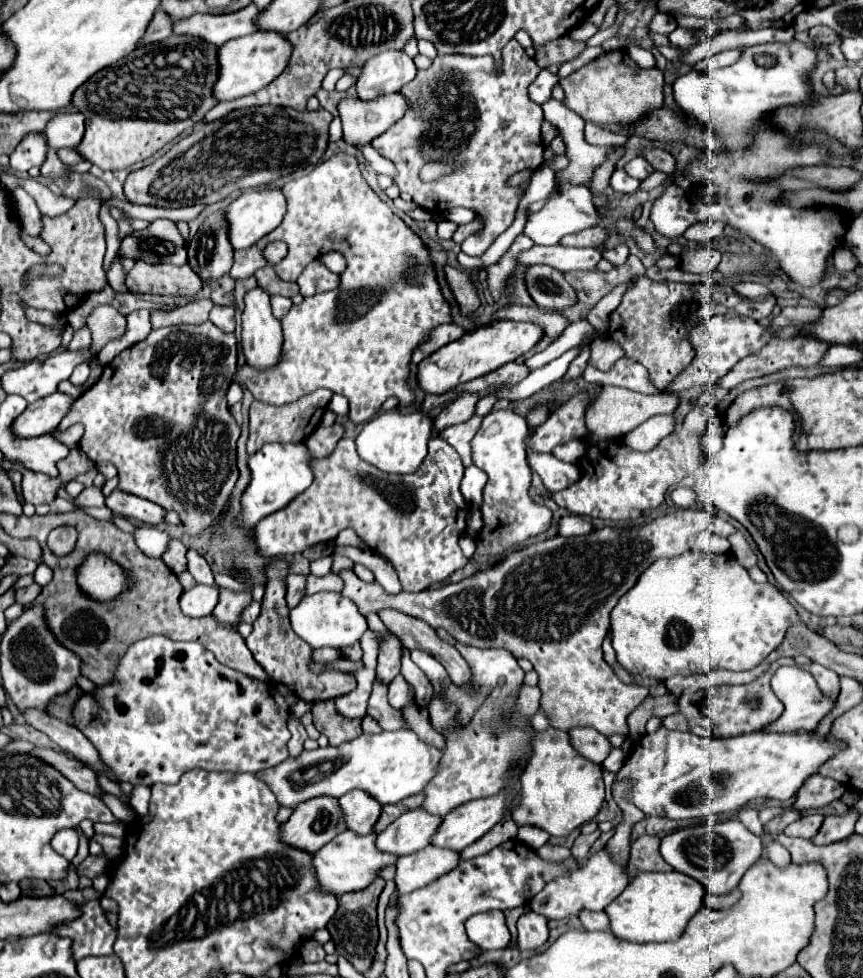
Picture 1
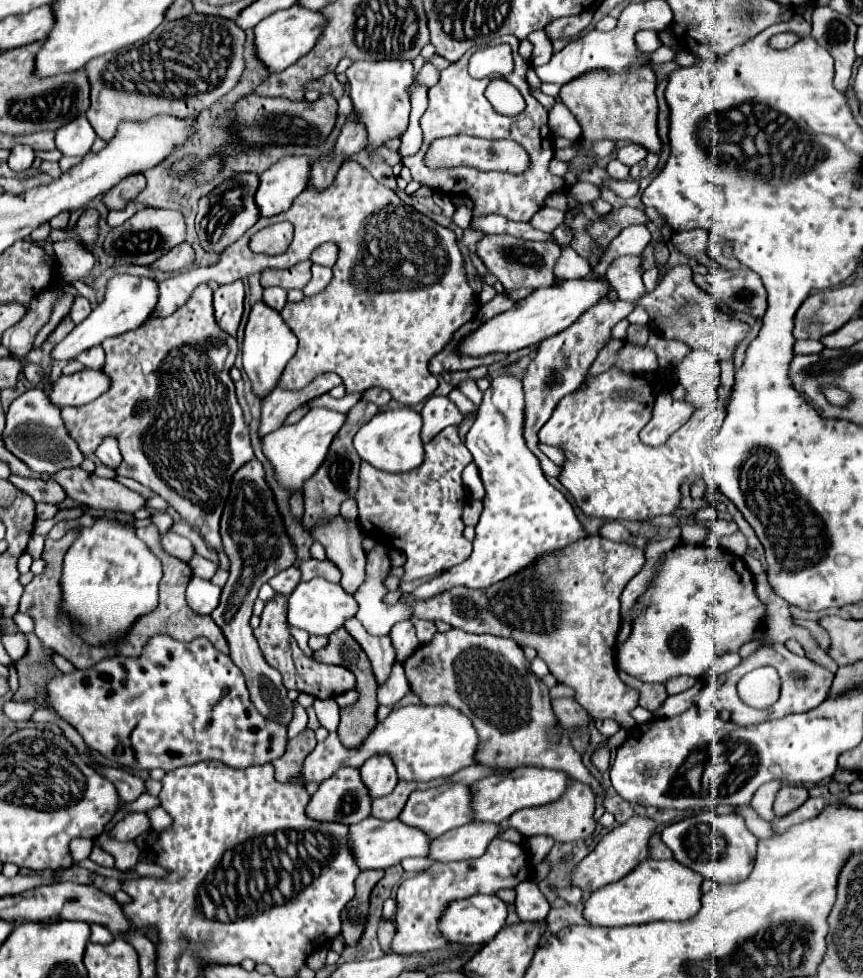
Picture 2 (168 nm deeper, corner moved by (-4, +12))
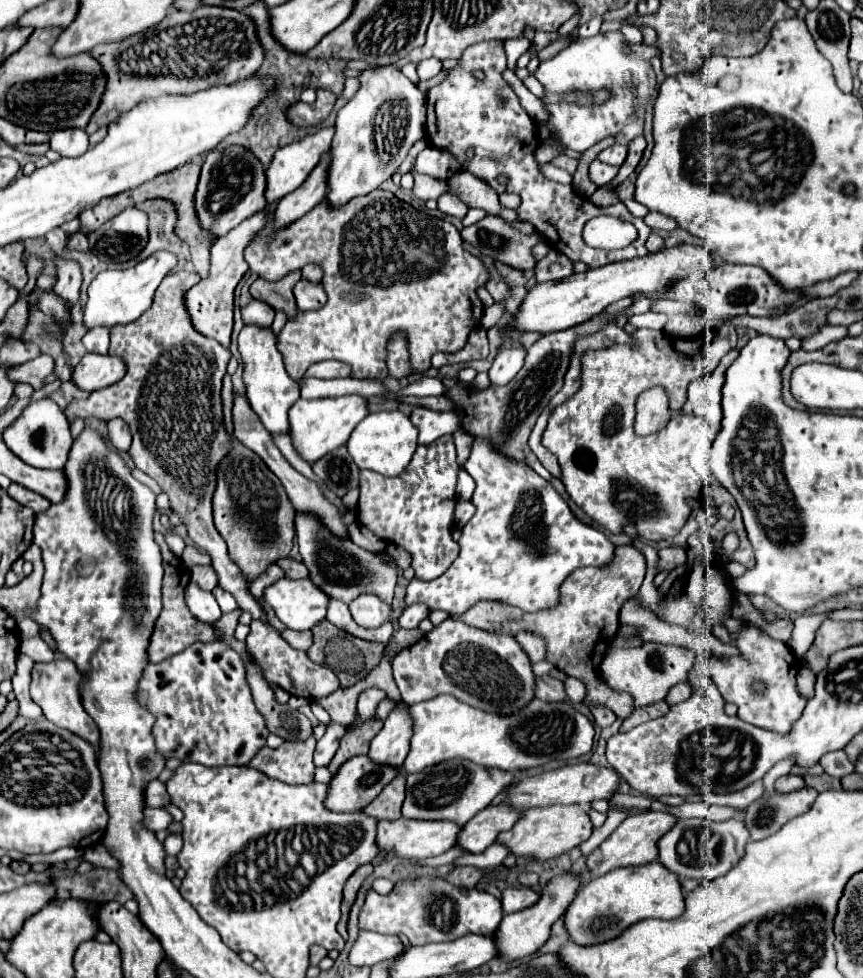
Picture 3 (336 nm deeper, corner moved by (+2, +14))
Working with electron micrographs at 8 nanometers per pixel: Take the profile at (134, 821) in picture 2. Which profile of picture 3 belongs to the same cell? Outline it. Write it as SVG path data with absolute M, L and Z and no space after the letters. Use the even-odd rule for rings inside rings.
M144 808L144 820L142 820L142 826L146 830L152 830L152 832L158 832L158 830L166 830L172 822L172 816L162 810L162 808Z

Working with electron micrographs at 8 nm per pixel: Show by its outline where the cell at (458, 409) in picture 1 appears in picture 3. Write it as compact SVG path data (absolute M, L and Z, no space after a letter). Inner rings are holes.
M422 406L412 410L410 420L418 428L418 444L430 444L442 434L452 434L460 428L456 412L436 412Z

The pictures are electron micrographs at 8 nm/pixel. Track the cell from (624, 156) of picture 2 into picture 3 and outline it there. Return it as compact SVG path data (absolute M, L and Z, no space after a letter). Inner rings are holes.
M612 144L608 146L606 150L602 150L598 154L598 158L606 164L612 164L612 166L620 166L624 160L626 160L626 154L628 154L628 146L622 146L622 144Z

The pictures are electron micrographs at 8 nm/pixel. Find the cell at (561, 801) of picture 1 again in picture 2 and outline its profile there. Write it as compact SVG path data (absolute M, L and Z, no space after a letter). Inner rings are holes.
M574 782L568 792L552 804L540 806L540 808L526 808L522 812L514 812L506 826L518 830L524 838L528 836L550 836L556 842L578 842L578 840L586 840L594 834L596 828L596 820L592 818L596 808L596 796L590 790L590 786L582 784L582 782Z

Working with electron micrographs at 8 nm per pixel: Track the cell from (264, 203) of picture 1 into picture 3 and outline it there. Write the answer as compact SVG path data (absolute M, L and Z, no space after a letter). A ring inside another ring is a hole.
M322 128L318 130L316 134L312 136L306 136L298 142L292 142L288 146L284 146L282 150L278 150L270 162L270 166L266 168L266 204L274 204L278 202L280 198L284 198L286 194L294 192L304 180L306 176L312 172L312 168L318 164L320 156L330 148L330 142L332 142L332 136L334 136L334 128Z

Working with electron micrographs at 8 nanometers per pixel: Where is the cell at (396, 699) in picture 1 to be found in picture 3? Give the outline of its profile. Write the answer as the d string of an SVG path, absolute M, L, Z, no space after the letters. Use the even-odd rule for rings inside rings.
M368 688L358 698L358 714L362 718L372 718L376 714L376 706L386 698L386 692L380 688Z

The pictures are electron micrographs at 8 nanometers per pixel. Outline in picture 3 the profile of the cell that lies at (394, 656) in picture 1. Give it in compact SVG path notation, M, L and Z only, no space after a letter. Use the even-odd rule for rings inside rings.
M408 606L402 616L398 618L398 626L404 628L404 630L412 630L412 628L418 628L418 622L428 618L428 606Z

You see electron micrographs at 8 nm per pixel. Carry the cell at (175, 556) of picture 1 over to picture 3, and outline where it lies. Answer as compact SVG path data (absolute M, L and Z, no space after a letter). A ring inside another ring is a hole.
M192 566L190 576L202 590L208 590L208 592L218 584L218 578L216 578L212 566Z

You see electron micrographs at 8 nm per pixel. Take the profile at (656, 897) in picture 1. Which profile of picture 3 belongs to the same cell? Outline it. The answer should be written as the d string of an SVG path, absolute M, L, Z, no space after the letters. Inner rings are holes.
M660 862L642 864L636 868L618 868L604 876L592 878L566 910L566 928L572 942L590 946L592 942L606 942L624 932L630 924L646 918L674 920L684 914L684 894L678 876Z

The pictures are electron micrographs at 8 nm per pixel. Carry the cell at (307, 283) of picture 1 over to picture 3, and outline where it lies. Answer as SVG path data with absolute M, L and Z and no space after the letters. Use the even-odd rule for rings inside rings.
M300 278L300 282L294 286L294 296L300 310L316 310L326 304L326 292L322 282L310 282L306 278Z

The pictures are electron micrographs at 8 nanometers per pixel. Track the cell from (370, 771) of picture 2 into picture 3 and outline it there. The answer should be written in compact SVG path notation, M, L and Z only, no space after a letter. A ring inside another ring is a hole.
M398 704L390 716L384 720L384 728L374 736L374 740L370 742L370 750L368 750L368 758L376 764L384 764L384 766L392 766L392 768L400 768L404 758L406 758L406 750L410 746L410 716L406 714L406 704Z

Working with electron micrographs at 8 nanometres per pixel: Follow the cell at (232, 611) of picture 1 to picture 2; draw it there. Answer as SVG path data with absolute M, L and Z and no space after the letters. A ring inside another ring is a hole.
M256 458L244 464L244 468L238 468L236 476L232 476L230 496L226 500L220 522L220 536L232 566L230 566L230 578L220 596L220 606L212 612L212 618L218 624L218 628L224 630L224 638L228 640L230 646L230 656L234 664L244 672L250 698L256 710L262 716L278 720L280 724L288 726L294 716L294 702L286 696L288 690L282 684L280 672L276 672L276 668L272 668L264 660L250 628L250 616L260 586L296 562L296 546L286 534L284 518L264 478L264 466Z

